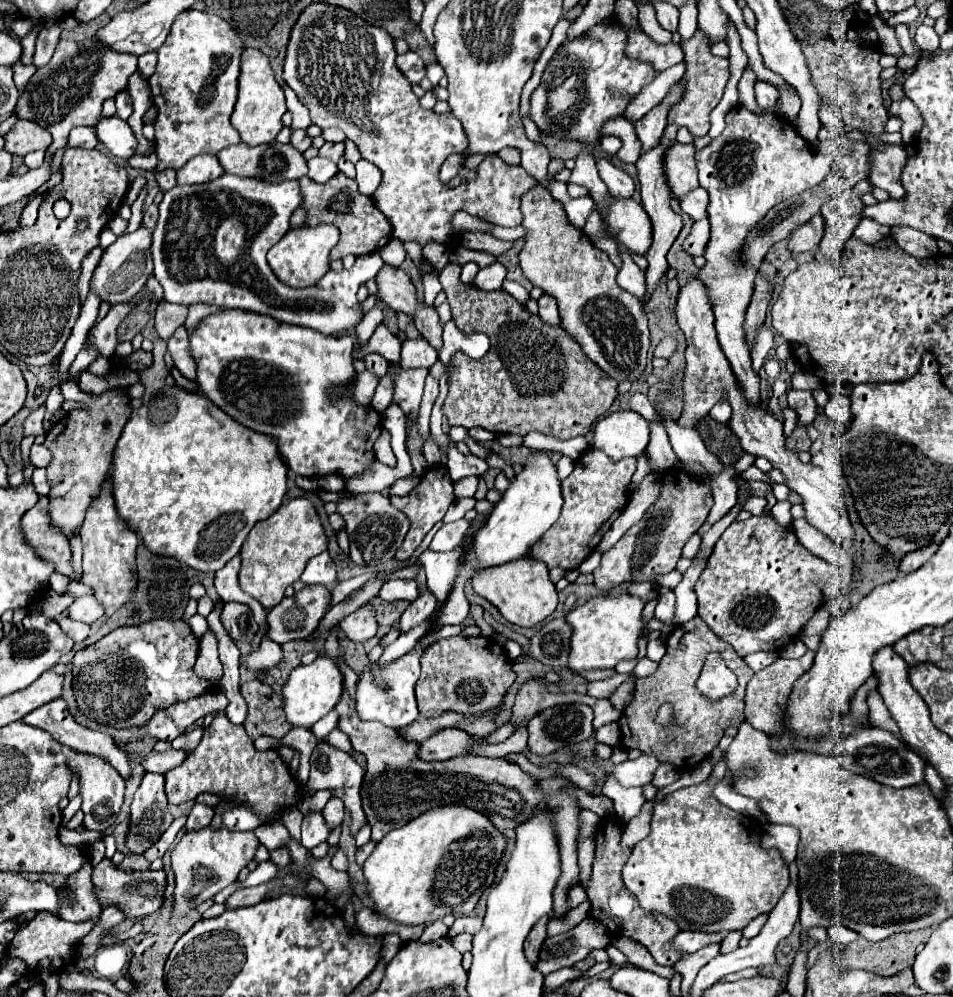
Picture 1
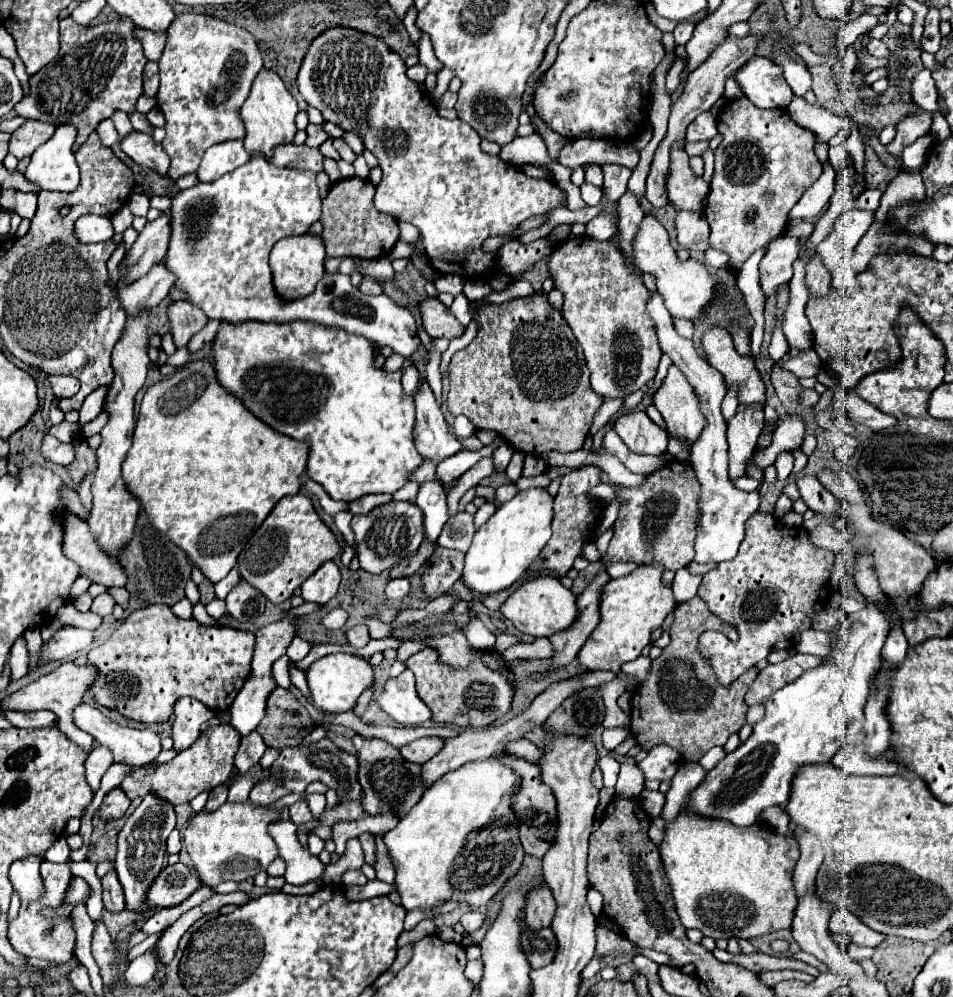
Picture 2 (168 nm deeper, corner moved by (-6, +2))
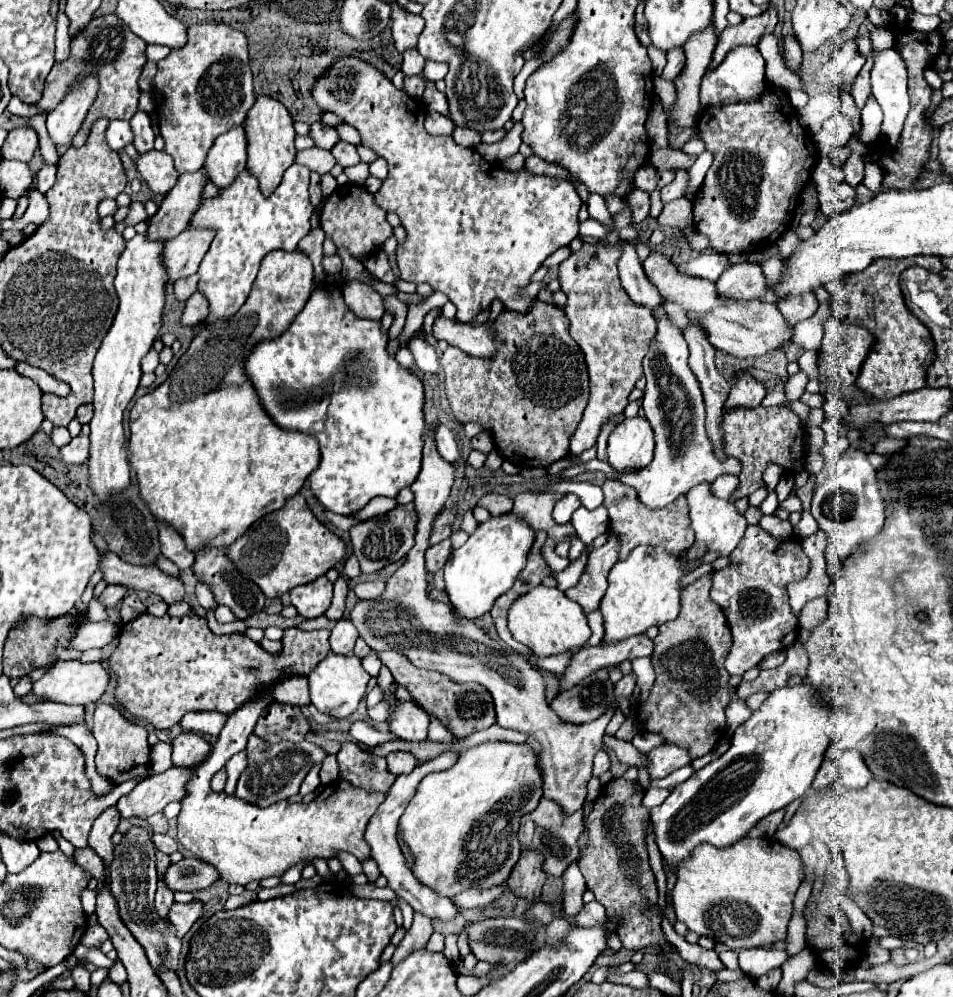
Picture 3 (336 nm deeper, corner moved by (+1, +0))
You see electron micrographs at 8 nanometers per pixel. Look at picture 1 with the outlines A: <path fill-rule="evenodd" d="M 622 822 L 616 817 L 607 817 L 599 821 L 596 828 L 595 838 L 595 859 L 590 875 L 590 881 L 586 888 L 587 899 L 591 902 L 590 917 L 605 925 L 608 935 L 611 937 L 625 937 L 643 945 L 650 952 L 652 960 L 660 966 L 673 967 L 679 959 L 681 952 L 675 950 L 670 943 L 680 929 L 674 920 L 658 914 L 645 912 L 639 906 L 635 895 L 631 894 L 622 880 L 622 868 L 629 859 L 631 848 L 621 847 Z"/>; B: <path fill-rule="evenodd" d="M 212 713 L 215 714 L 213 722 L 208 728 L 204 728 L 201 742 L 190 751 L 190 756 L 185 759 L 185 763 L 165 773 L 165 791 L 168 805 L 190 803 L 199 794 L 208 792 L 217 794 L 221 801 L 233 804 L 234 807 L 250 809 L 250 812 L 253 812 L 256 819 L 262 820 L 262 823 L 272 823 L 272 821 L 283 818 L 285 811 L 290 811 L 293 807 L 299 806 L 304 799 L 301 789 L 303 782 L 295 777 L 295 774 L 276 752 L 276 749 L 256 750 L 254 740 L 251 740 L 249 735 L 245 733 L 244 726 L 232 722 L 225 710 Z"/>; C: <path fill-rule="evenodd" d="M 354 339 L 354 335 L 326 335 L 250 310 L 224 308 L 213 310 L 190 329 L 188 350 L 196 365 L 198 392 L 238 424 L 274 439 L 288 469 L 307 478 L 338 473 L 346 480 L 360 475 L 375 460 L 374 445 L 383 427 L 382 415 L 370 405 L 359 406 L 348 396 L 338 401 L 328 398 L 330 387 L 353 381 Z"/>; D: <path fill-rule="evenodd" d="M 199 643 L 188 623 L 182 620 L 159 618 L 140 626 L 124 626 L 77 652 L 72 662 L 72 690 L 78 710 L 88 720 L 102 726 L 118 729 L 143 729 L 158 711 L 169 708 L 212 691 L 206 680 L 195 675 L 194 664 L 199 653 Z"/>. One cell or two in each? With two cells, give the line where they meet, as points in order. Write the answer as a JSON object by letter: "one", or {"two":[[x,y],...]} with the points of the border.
{"A":"one","B":"one","C":"one","D":"one"}

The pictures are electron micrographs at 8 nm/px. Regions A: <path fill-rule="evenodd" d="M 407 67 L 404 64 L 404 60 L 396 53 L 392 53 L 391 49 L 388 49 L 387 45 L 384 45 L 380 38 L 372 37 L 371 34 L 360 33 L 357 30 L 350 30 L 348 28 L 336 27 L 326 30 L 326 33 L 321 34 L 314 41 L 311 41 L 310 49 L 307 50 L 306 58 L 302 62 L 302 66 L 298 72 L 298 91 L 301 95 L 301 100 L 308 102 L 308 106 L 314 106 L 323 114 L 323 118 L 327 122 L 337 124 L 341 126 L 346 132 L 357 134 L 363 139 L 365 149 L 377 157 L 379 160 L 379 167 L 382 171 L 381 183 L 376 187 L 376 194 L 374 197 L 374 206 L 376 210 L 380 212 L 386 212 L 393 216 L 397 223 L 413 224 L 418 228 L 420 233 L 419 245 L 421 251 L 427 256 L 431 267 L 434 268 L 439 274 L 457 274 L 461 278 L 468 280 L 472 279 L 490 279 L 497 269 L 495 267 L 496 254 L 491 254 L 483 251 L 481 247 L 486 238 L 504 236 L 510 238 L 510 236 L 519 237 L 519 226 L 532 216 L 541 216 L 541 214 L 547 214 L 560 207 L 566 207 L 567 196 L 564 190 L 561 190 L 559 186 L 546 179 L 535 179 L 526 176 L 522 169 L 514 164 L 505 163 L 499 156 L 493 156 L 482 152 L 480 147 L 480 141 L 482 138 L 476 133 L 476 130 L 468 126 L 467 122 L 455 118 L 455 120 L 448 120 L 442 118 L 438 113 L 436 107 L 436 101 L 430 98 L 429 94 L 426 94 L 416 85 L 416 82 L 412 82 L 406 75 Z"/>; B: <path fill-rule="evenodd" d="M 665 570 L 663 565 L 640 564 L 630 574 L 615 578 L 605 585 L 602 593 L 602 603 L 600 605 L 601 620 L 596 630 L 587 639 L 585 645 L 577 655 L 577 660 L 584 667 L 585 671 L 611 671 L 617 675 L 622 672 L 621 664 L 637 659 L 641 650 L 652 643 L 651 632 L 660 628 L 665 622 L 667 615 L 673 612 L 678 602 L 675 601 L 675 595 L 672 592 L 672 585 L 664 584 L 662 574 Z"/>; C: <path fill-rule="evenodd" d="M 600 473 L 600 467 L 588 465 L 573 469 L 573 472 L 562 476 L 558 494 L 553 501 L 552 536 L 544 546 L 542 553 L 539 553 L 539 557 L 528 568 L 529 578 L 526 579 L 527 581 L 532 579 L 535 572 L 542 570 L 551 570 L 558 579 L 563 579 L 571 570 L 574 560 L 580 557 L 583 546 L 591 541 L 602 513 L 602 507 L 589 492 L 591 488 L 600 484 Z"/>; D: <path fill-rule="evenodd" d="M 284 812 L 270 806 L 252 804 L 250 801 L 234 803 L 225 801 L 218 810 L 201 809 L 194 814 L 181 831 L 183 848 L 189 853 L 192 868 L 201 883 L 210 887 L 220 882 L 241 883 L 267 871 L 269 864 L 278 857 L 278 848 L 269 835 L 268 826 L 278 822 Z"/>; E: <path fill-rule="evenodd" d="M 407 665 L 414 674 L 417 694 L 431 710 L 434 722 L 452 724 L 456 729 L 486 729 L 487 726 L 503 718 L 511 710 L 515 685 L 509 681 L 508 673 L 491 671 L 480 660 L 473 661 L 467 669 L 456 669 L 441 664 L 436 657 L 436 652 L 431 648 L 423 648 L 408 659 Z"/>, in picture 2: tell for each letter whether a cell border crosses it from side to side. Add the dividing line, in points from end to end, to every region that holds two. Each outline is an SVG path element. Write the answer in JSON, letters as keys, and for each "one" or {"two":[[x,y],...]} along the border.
{"A":"one","B":"one","C":"one","D":"one","E":"one"}

